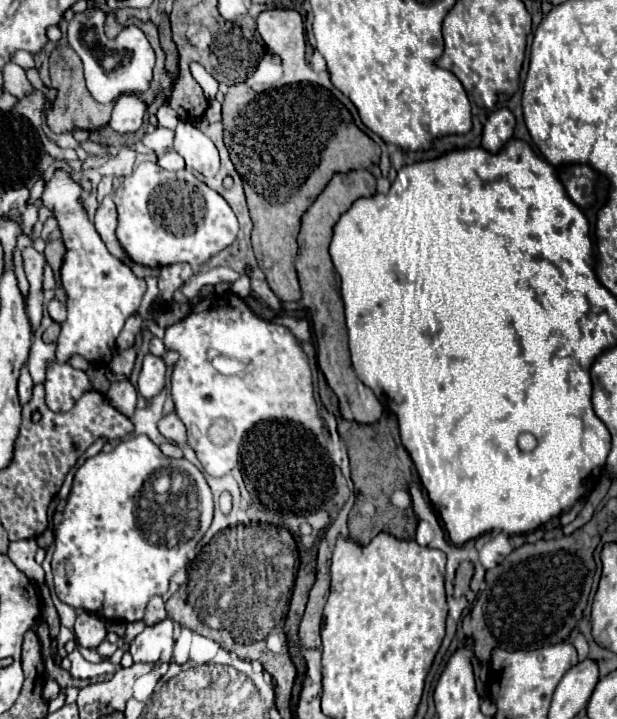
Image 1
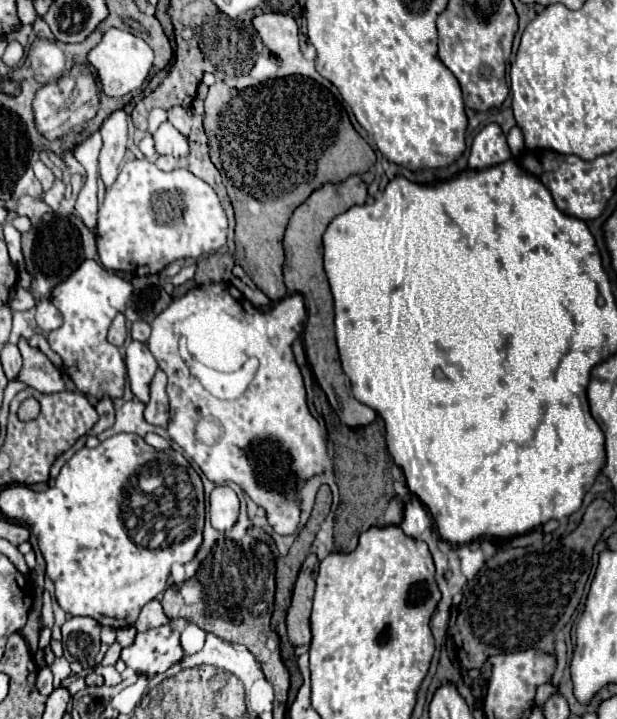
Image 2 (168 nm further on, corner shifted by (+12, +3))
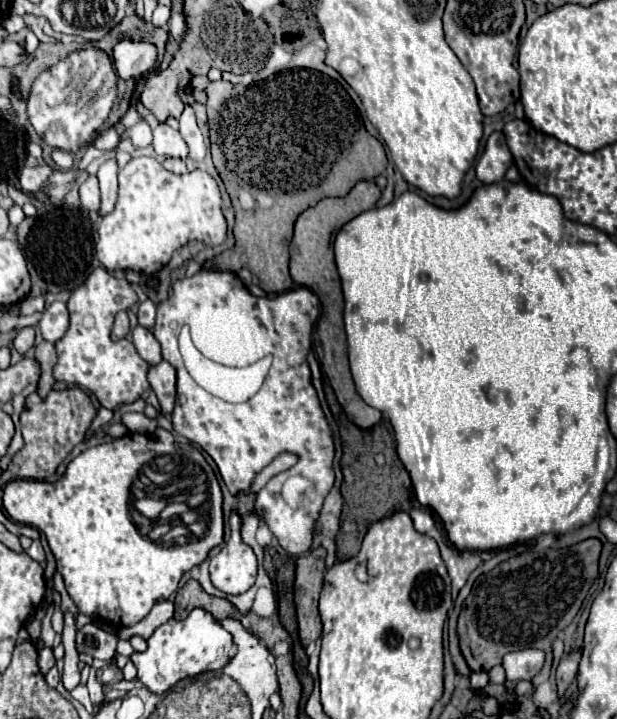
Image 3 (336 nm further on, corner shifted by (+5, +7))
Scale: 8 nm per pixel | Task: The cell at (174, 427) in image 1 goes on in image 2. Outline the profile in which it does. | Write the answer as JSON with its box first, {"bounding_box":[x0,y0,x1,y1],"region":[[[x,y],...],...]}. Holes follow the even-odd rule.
{"bounding_box":[144,369,168,427],"region":[[[162,369],[156,371],[150,381],[150,401],[144,411],[144,419],[152,425],[166,427],[168,425],[168,395],[166,395],[166,373]]]}

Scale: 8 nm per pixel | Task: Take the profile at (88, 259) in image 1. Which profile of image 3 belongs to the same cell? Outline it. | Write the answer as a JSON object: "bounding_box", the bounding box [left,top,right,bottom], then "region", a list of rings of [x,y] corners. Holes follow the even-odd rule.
{"bounding_box":[53,267,149,409],"region":[[[97,267],[89,273],[85,283],[73,289],[67,309],[71,317],[71,325],[63,339],[57,341],[55,349],[59,361],[53,369],[57,381],[65,381],[69,385],[81,387],[101,401],[103,407],[115,409],[123,403],[133,403],[141,397],[145,389],[149,389],[147,381],[147,363],[131,349],[129,341],[111,341],[109,333],[113,327],[113,319],[119,311],[131,309],[137,303],[137,293],[129,285],[127,279],[117,279],[109,275],[103,267]]]}

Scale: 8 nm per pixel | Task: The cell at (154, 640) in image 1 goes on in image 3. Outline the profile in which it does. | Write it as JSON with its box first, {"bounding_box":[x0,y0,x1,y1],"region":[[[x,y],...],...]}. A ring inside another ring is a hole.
{"bounding_box":[131,609,233,693],"region":[[[193,609],[185,619],[169,619],[147,639],[143,653],[133,653],[131,661],[137,667],[139,681],[153,693],[165,693],[177,681],[195,677],[207,669],[223,667],[233,653],[231,635],[203,609]]]}

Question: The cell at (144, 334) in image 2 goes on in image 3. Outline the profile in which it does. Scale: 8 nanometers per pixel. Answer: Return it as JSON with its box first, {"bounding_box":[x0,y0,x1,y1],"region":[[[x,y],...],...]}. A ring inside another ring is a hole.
{"bounding_box":[137,299,155,329],"region":[[[149,299],[143,301],[143,303],[139,305],[137,317],[139,317],[139,325],[141,325],[141,327],[151,329],[151,327],[155,325],[155,305],[153,305]]]}

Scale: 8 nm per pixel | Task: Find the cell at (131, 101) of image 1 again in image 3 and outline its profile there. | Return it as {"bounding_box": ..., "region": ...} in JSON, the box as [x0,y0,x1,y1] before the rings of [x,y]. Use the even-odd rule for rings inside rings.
{"bounding_box":[99,157,119,213],"region":[[[111,157],[99,167],[99,185],[101,185],[101,213],[109,213],[115,207],[117,201],[117,191],[119,191],[119,181],[117,181],[119,165],[117,159]]]}

